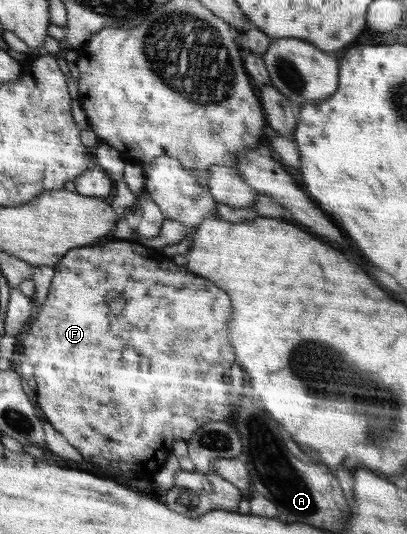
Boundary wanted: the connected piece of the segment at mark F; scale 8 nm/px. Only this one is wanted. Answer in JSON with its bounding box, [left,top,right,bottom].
[20,240,235,477]

